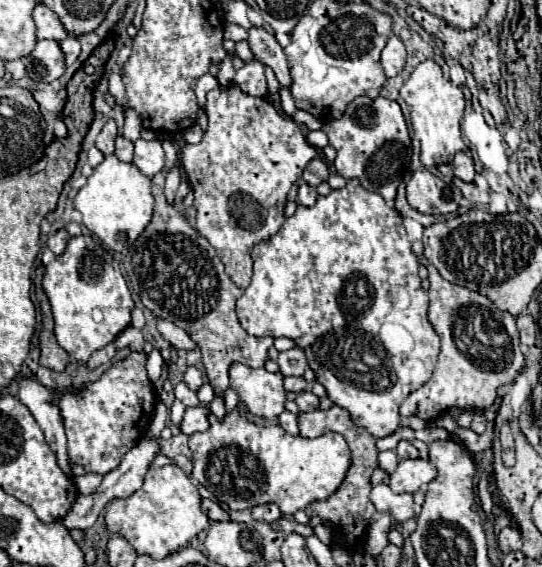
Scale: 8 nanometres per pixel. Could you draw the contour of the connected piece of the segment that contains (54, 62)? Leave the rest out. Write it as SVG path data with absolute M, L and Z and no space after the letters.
M37 41L33 53L27 55L23 63L27 67L27 75L33 81L51 83L63 75L65 71L63 59L65 57L57 41Z

